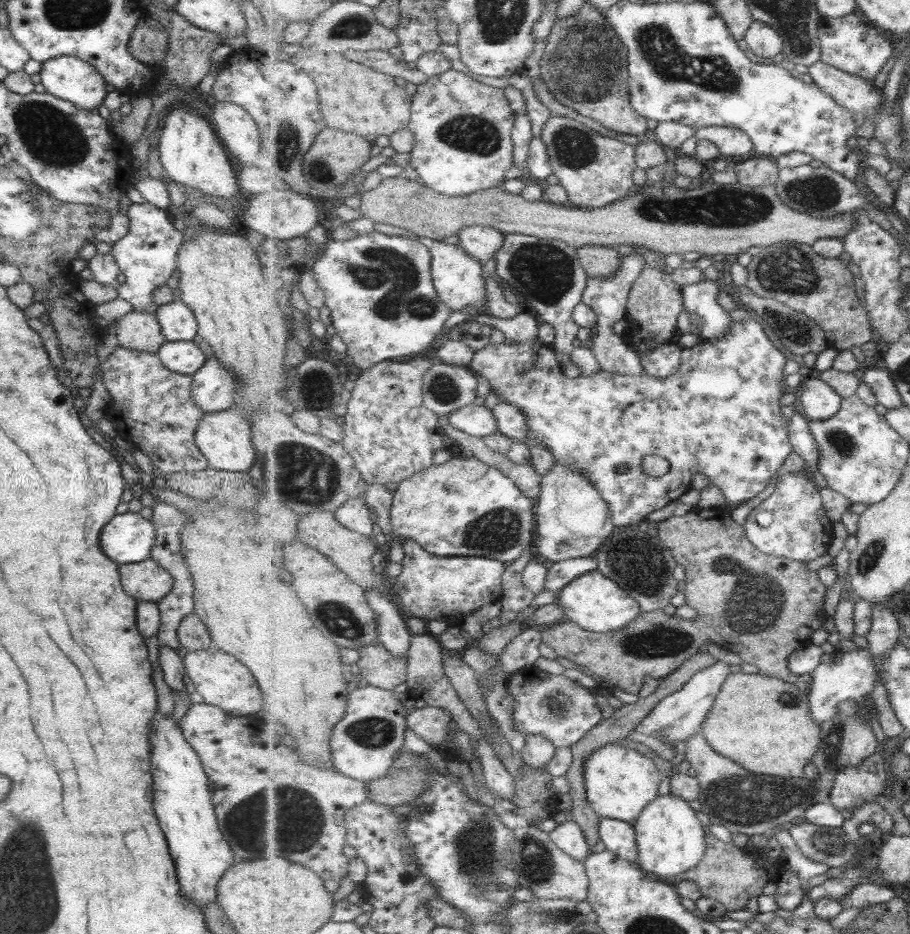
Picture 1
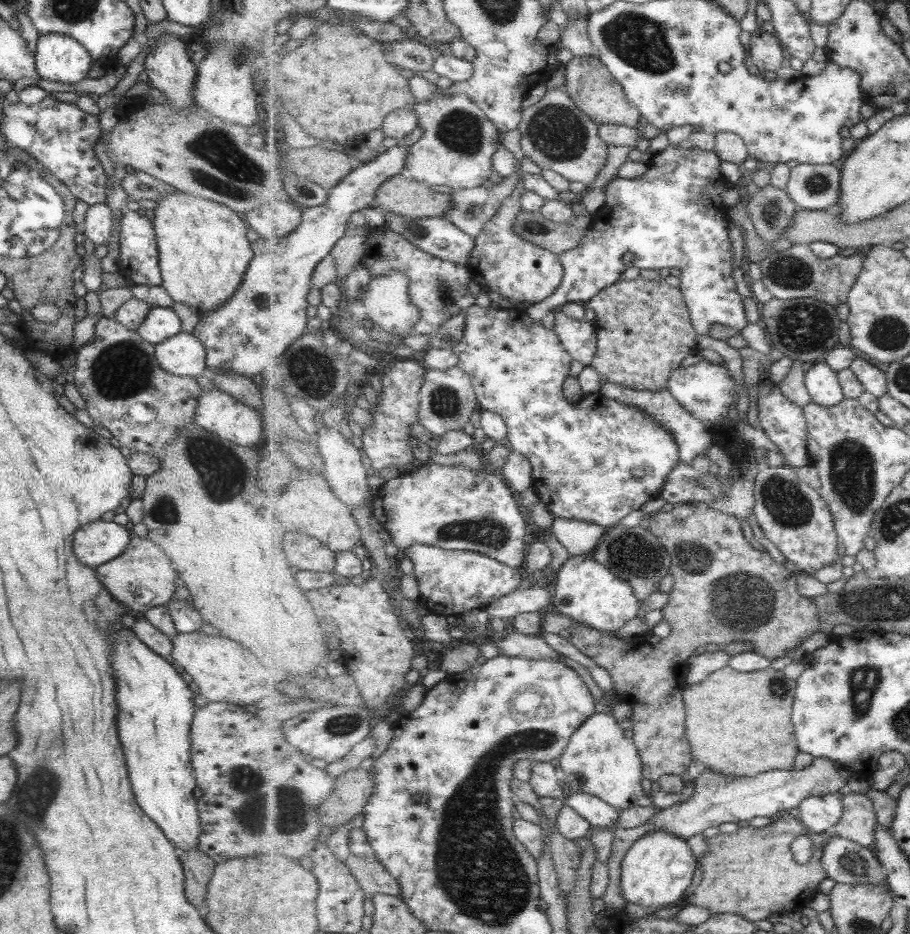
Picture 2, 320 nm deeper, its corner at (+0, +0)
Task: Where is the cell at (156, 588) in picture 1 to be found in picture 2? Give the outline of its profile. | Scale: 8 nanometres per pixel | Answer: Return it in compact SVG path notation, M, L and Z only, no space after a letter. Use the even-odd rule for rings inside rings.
M127 528L130 539L120 556L93 569L97 580L101 582L113 600L121 603L126 610L145 612L150 608L165 605L173 598L176 588L176 571L171 568L170 559L159 546L148 538L137 537L131 529Z

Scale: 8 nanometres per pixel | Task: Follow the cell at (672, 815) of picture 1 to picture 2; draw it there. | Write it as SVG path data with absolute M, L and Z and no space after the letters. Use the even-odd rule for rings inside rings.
M654 830L635 841L622 860L621 890L628 902L661 910L685 902L687 888L693 884L699 859L687 839L668 830Z

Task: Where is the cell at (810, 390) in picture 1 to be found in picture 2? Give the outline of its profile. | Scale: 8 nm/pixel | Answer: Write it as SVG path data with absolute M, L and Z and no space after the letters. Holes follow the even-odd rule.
M825 360L808 366L806 387L814 402L823 406L840 405L846 397L838 372Z

